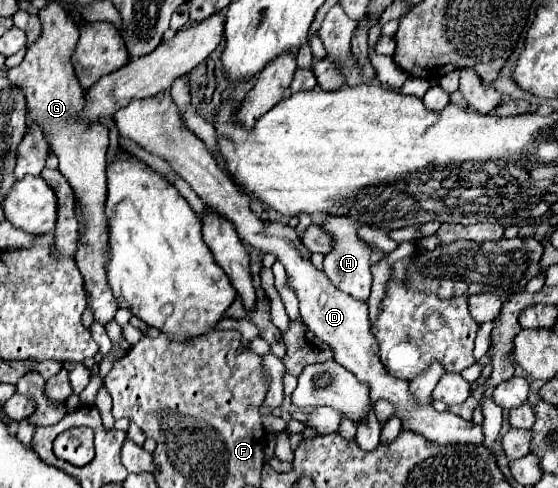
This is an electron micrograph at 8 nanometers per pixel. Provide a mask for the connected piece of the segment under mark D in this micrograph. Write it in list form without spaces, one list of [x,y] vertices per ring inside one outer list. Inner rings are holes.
[[[168,90],[160,92],[158,97],[132,100],[128,106],[124,106],[124,110],[118,110],[114,114],[114,120],[120,136],[134,140],[144,150],[164,158],[192,186],[192,190],[204,200],[204,204],[212,206],[216,212],[220,212],[220,216],[230,220],[236,226],[240,240],[262,252],[272,252],[276,256],[288,272],[288,286],[296,292],[300,300],[302,322],[320,342],[326,342],[332,348],[334,360],[338,364],[348,368],[362,384],[368,384],[372,402],[376,400],[392,402],[396,408],[396,416],[402,420],[404,430],[418,432],[430,442],[484,446],[484,432],[478,424],[468,422],[452,412],[436,412],[432,404],[416,404],[416,396],[412,396],[408,382],[388,376],[388,370],[380,364],[380,348],[370,330],[366,302],[360,302],[334,288],[330,280],[324,276],[324,272],[320,272],[310,264],[308,248],[304,248],[304,244],[296,246],[294,228],[282,222],[266,224],[250,210],[248,196],[244,194],[244,190],[240,190],[240,186],[230,176],[220,172],[212,154],[206,150],[204,142],[192,132],[180,128],[178,106],[172,102]]]

